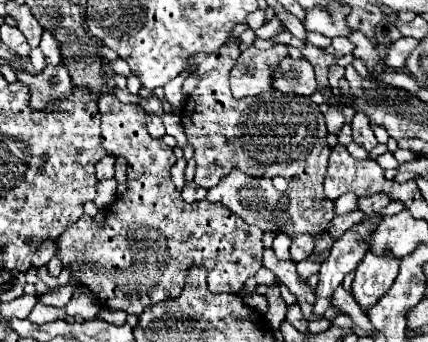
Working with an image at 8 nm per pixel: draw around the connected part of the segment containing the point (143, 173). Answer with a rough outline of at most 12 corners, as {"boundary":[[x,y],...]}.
{"boundary":[[99,98],[101,146],[129,164],[99,230],[59,258],[105,308],[177,298],[193,266],[239,294],[263,232],[187,204],[145,110]]}

